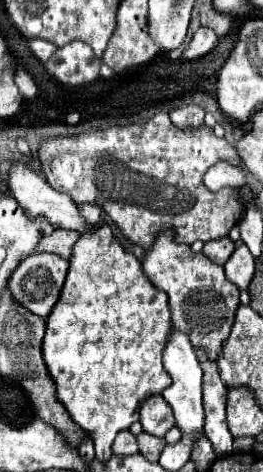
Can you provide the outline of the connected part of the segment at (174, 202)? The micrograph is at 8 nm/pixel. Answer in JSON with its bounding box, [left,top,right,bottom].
[39,113,241,249]

